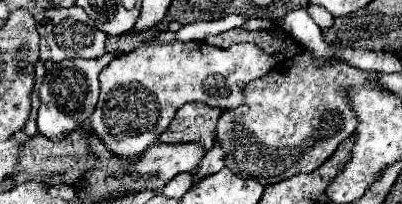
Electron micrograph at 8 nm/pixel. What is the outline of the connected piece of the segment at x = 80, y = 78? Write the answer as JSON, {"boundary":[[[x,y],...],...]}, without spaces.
{"boundary":[[[106,53],[96,59],[64,59],[48,67],[44,81],[40,85],[40,109],[38,109],[38,131],[52,141],[60,141],[66,133],[78,129],[98,101],[98,75],[116,57],[116,53]]]}

